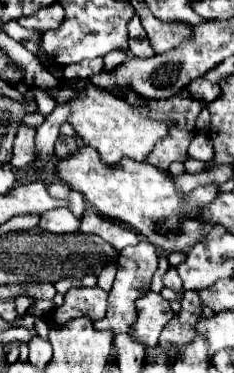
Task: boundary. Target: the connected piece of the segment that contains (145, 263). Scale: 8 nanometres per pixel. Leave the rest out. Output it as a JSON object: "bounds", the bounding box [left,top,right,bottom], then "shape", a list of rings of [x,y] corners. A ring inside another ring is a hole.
{"bounds":[94,241,158,335],"shape":[[[140,241],[138,245],[120,251],[118,253],[118,273],[116,273],[116,279],[114,279],[114,285],[112,285],[112,291],[110,291],[110,299],[108,299],[108,313],[102,321],[96,321],[94,327],[100,329],[100,331],[108,329],[114,335],[130,333],[132,323],[136,321],[134,301],[148,291],[150,279],[152,279],[156,269],[158,269],[158,249],[154,245],[150,245],[148,241]]]}

